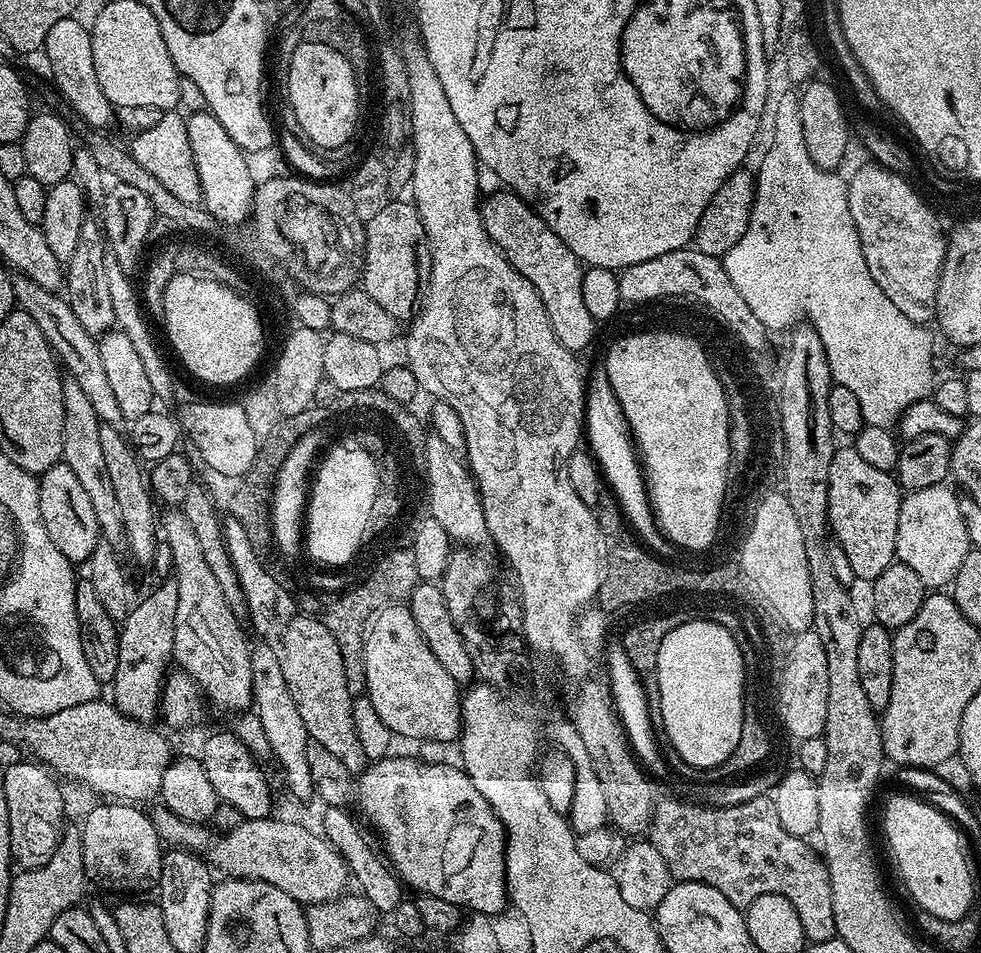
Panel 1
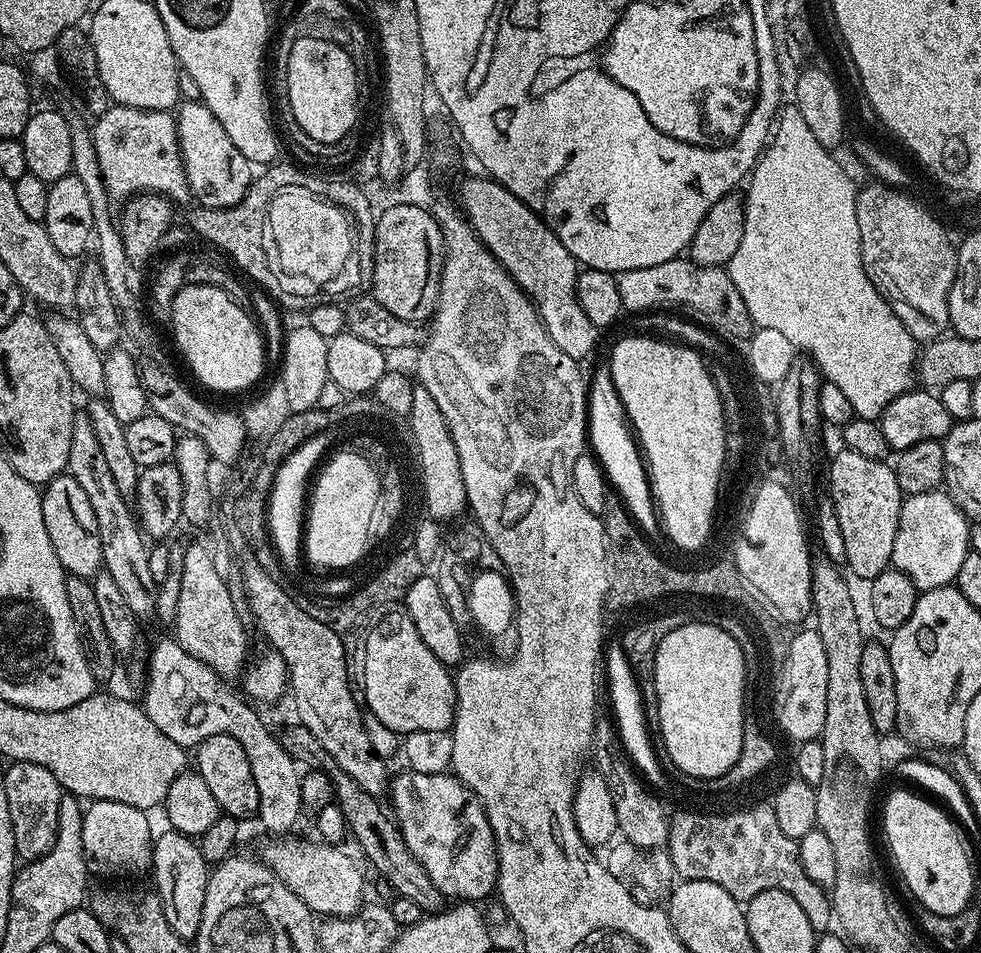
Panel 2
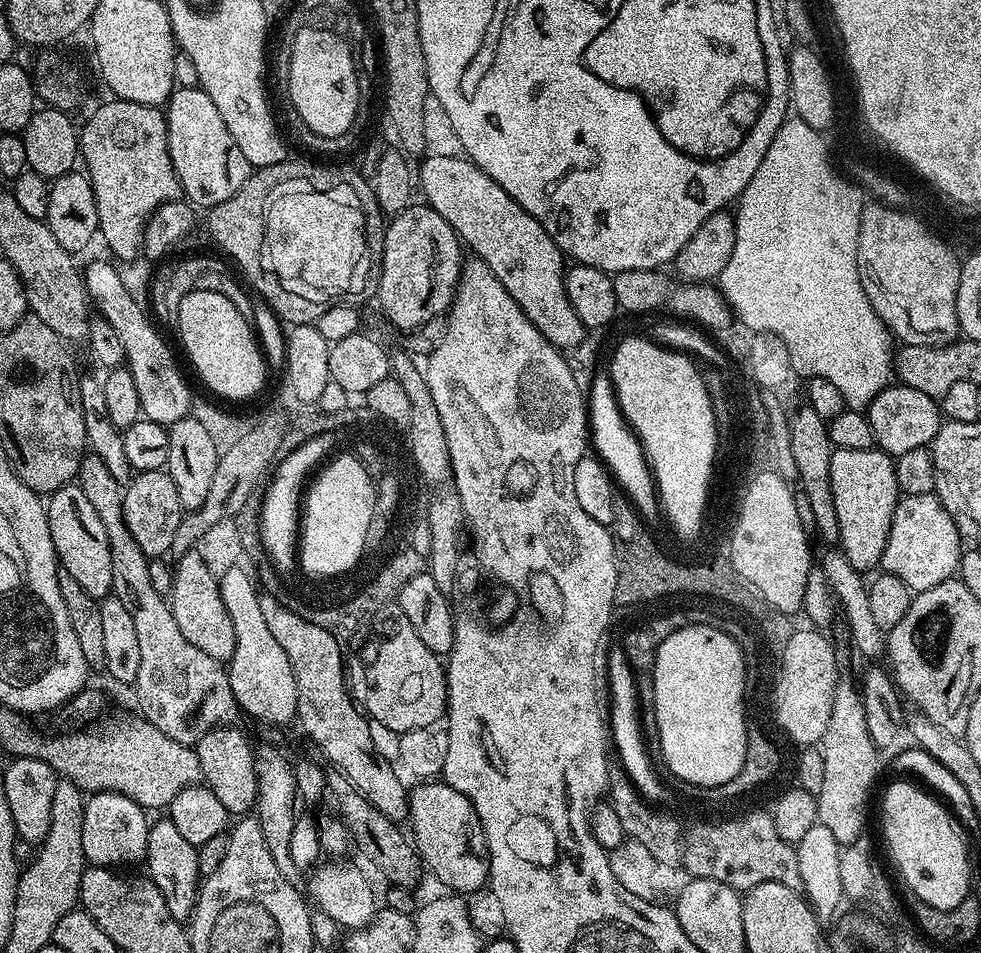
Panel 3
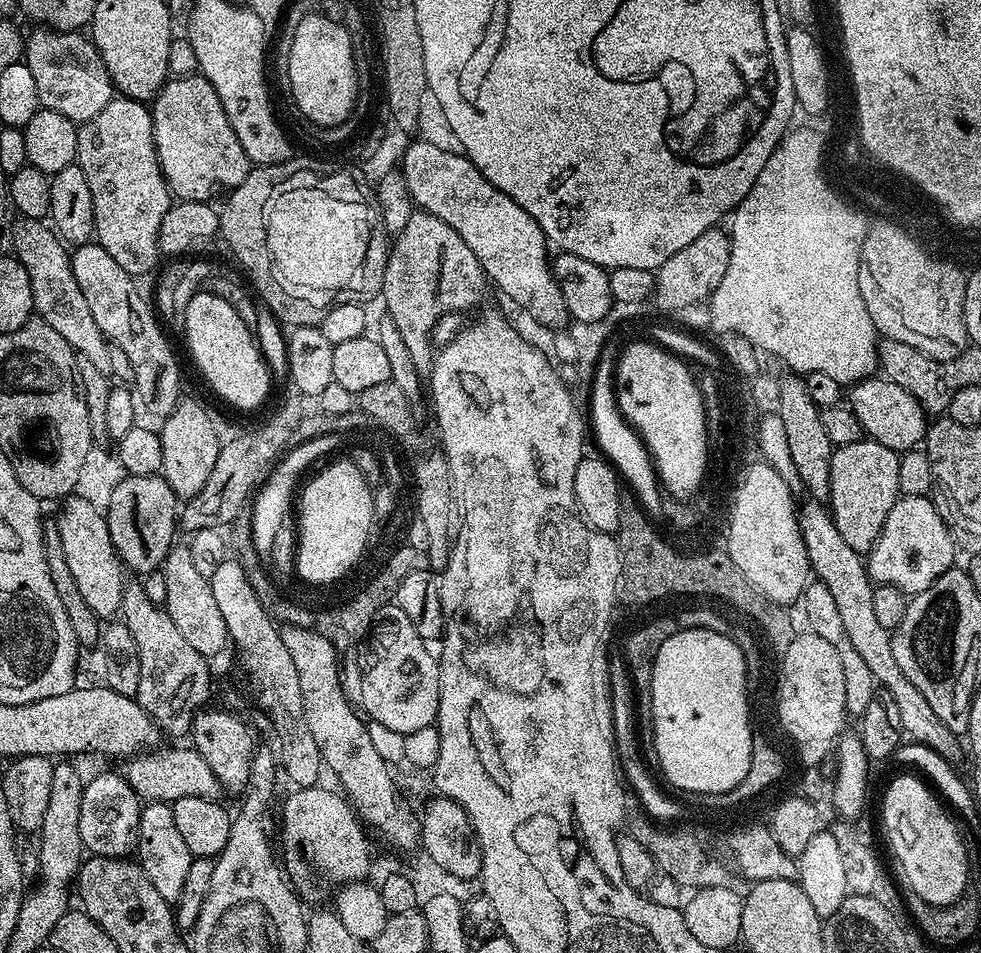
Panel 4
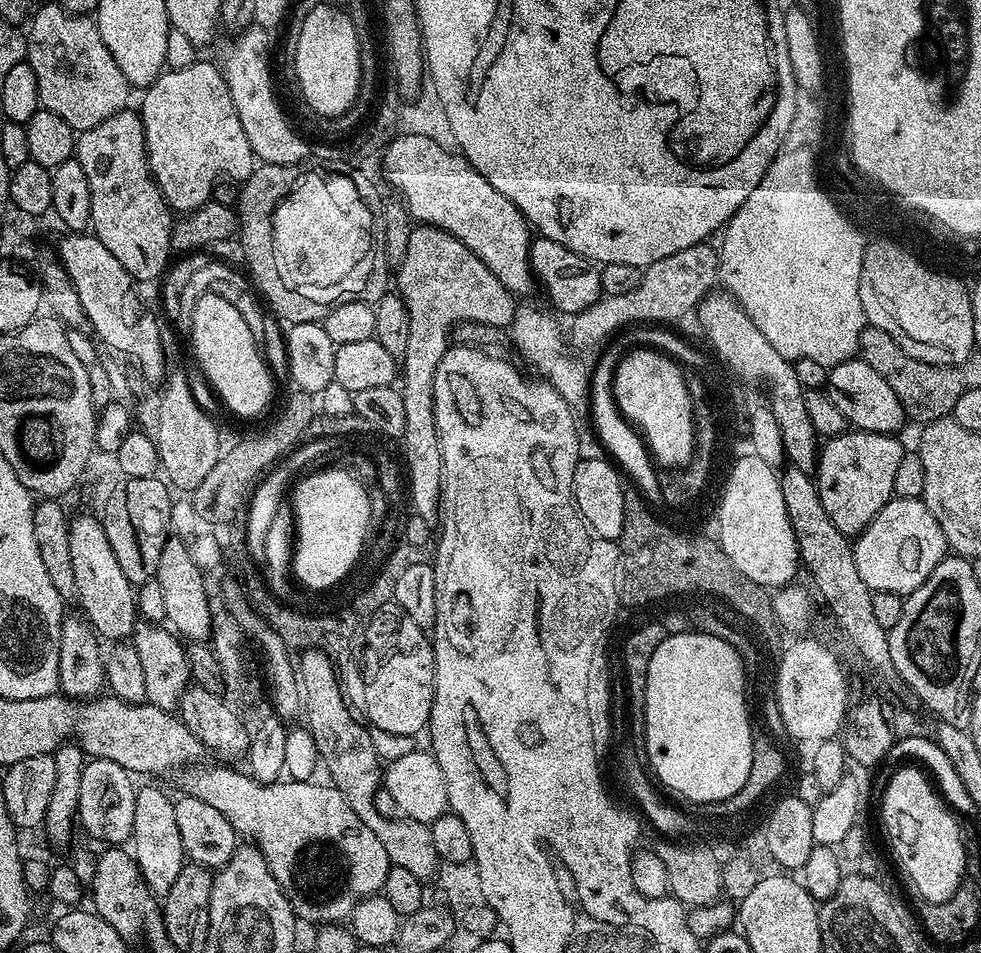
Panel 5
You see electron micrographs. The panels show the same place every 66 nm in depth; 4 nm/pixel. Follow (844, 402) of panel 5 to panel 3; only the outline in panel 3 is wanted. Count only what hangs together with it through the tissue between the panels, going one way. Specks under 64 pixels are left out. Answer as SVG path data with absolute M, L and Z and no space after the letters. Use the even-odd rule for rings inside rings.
M899 382L883 388L866 409L870 430L874 430L875 447L895 458L906 454L906 450L918 450L931 445L942 423L942 413L937 397L922 394Z

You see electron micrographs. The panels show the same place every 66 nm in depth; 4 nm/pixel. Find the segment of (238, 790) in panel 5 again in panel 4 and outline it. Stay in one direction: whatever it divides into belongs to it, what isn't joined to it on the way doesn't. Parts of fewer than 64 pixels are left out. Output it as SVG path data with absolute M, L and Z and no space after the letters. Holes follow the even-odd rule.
M191 746L185 748L157 747L145 750L129 759L122 775L128 784L144 802L171 802L178 798L206 798L219 801L222 786L218 778L214 778L214 770L206 766L202 754L198 754ZM322 787L292 790L280 808L280 844L284 847L282 871L288 883L295 888L297 896L308 906L323 905L323 900L328 895L329 899L345 884L367 881L368 871L372 868L372 848L364 837L365 829L360 817L339 791L331 792L330 789Z

